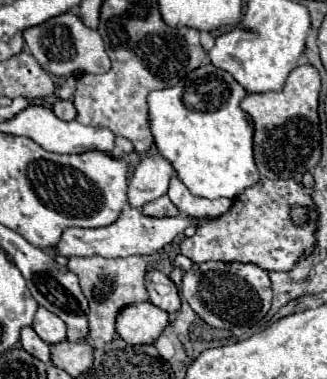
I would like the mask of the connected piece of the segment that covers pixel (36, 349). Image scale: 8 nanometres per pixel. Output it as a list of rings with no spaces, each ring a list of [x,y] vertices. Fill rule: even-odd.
[[[25,327],[21,331],[21,345],[25,351],[29,351],[33,357],[41,359],[43,363],[51,363],[51,351],[47,343],[41,343],[41,339],[37,339],[37,335],[33,335],[31,327]]]

